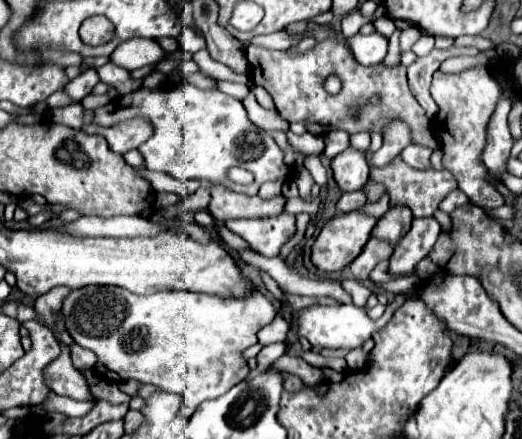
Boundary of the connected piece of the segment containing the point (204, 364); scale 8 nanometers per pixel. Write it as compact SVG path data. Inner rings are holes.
M88 286L72 290L60 314L74 342L96 354L98 376L112 382L134 378L176 392L184 398L180 416L188 420L190 408L228 392L250 372L240 352L256 344L258 330L276 316L274 304L258 288L250 293L240 300L184 290L138 296L116 286Z

